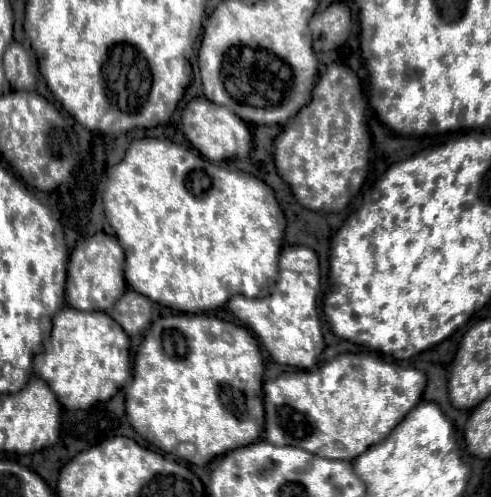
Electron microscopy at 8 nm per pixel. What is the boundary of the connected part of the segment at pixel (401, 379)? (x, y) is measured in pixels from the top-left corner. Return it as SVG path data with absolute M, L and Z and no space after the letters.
M344 353L336 356L334 360L326 362L310 370L286 371L274 380L264 382L264 408L266 408L266 440L270 444L276 446L296 446L302 450L308 450L312 454L324 456L324 458L332 458L332 460L354 460L356 456L360 456L370 444L378 442L382 436L386 436L420 400L422 400L422 392L426 388L426 374L414 367L403 367L396 362L389 362L375 353Z

